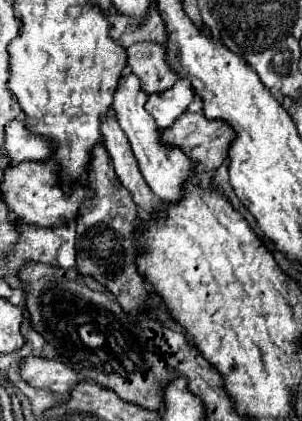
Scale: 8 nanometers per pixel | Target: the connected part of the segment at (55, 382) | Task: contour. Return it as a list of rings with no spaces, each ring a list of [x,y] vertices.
[[[29,355],[29,357],[21,359],[19,375],[31,387],[49,389],[49,391],[55,391],[61,395],[67,395],[73,389],[73,385],[79,381],[77,375],[61,361],[37,357],[37,355]]]

